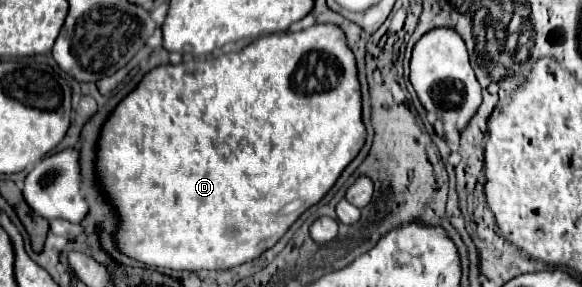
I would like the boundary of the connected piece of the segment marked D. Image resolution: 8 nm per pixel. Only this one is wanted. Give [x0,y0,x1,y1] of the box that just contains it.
[97,23,367,271]

